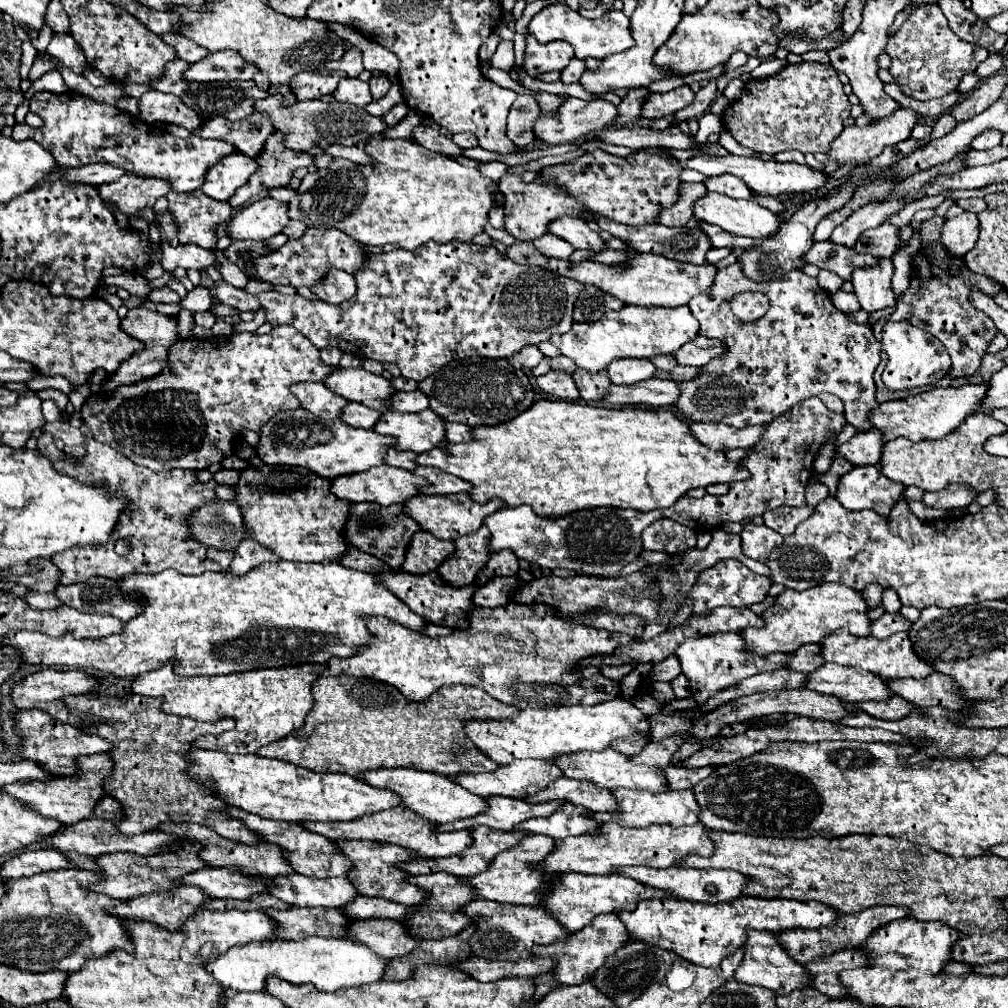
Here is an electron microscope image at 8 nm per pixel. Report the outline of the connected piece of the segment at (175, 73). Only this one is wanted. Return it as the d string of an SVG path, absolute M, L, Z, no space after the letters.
M177 58L167 62L165 70L163 70L163 76L153 80L153 82L149 82L149 86L159 90L159 92L165 92L165 94L181 96L189 88L189 82L181 80L181 72L185 70L185 66L189 66L189 64L185 64L183 60L177 60Z

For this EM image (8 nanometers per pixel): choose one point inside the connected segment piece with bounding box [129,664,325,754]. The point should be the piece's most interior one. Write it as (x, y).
(266, 705)

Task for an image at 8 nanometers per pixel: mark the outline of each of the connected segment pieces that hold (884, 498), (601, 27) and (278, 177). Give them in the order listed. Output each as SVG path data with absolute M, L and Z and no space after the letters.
M861 466L841 476L835 498L847 510L873 509L887 516L903 490L903 484L881 476L877 466Z
M549 4L539 14L535 14L531 18L531 22L527 24L527 32L533 34L535 40L541 44L547 44L553 40L569 42L575 50L575 58L581 58L581 60L585 60L589 56L603 60L605 56L623 52L623 50L633 46L633 38L631 38L631 30L629 30L629 18L617 10L611 10L609 14L605 14L599 20L589 20L589 18L579 16L577 10L571 10L565 4Z
M269 136L265 140L261 154L255 158L255 162L259 168L249 176L249 180L245 184L253 192L287 186L293 170L307 168L313 164L309 154L293 152L293 150L285 148L281 136Z

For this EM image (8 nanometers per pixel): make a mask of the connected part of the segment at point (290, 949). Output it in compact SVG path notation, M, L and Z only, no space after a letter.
M305 938L235 944L215 960L207 960L205 970L225 992L259 992L265 988L265 980L269 976L277 976L291 984L311 982L321 992L335 992L339 988L379 982L383 978L387 962L389 960L385 958L373 956L369 948L353 944L345 938Z

